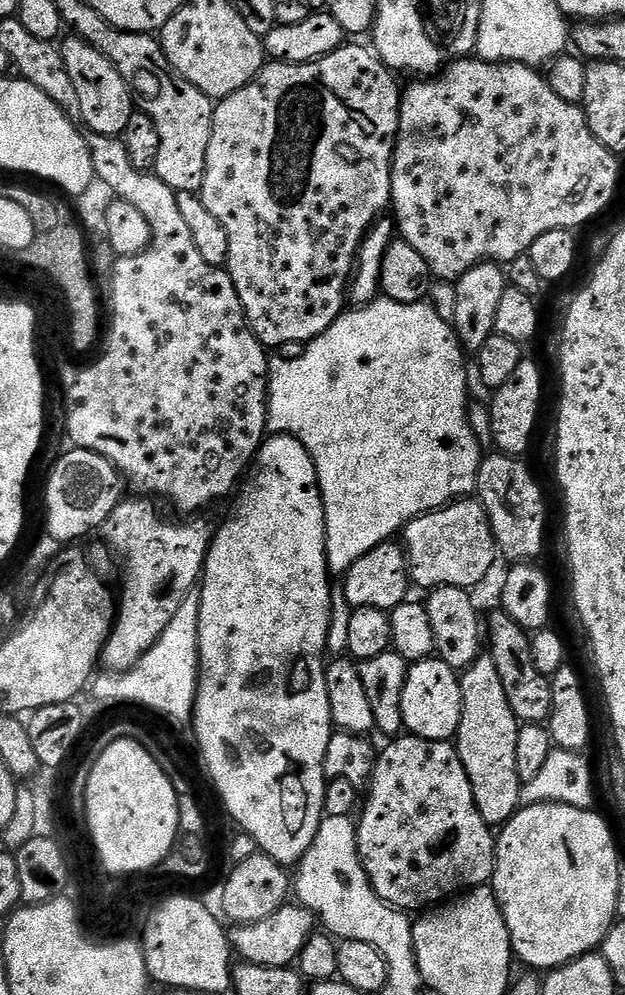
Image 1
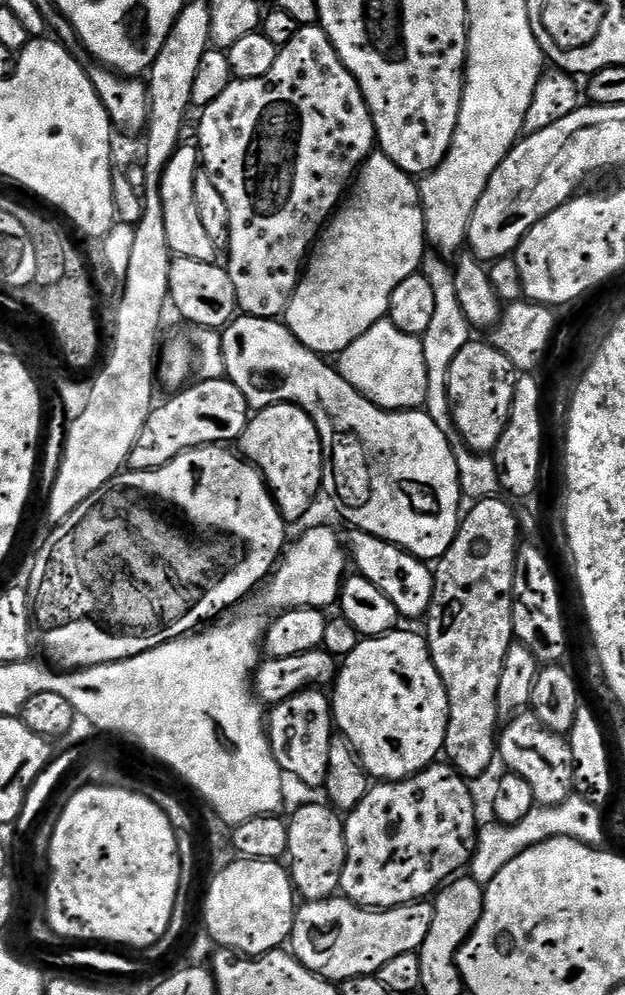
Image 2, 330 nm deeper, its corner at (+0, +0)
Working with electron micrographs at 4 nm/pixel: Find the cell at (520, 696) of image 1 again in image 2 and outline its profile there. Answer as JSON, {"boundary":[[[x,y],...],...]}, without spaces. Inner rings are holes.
{"boundary":[[[532,711],[520,712],[503,725],[498,736],[498,760],[507,771],[530,782],[537,804],[558,806],[574,794],[574,754],[567,735],[550,730]]]}

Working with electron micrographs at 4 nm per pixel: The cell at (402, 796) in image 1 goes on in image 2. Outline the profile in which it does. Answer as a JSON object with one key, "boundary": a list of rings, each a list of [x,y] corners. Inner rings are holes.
{"boundary":[[[447,762],[431,764],[428,768],[423,768],[418,774],[414,774],[405,780],[373,783],[369,787],[366,798],[362,798],[362,802],[358,802],[358,806],[354,806],[352,811],[347,813],[344,821],[346,870],[342,870],[342,882],[340,883],[340,892],[344,899],[363,908],[397,908],[403,904],[412,904],[416,900],[428,900],[437,889],[449,883],[457,874],[463,873],[471,865],[472,856],[476,853],[476,838],[478,835],[476,800],[472,797],[472,792],[468,787],[470,787],[469,781]]]}

